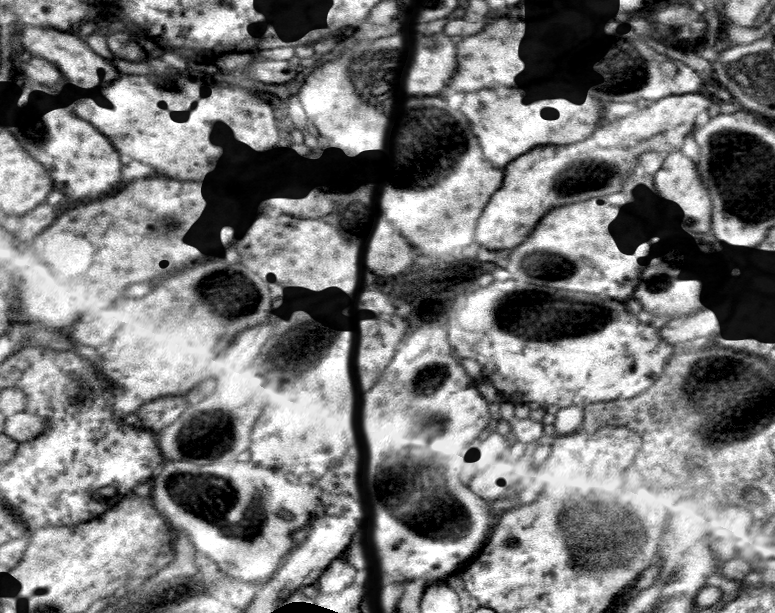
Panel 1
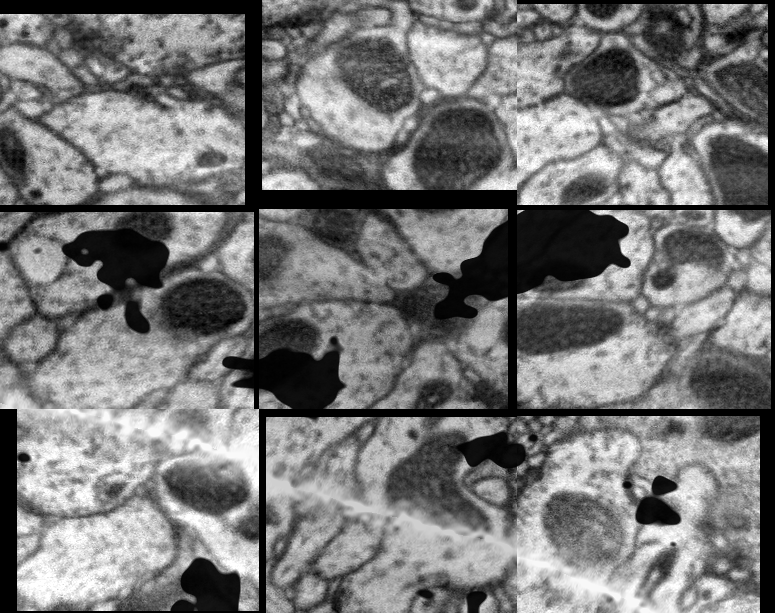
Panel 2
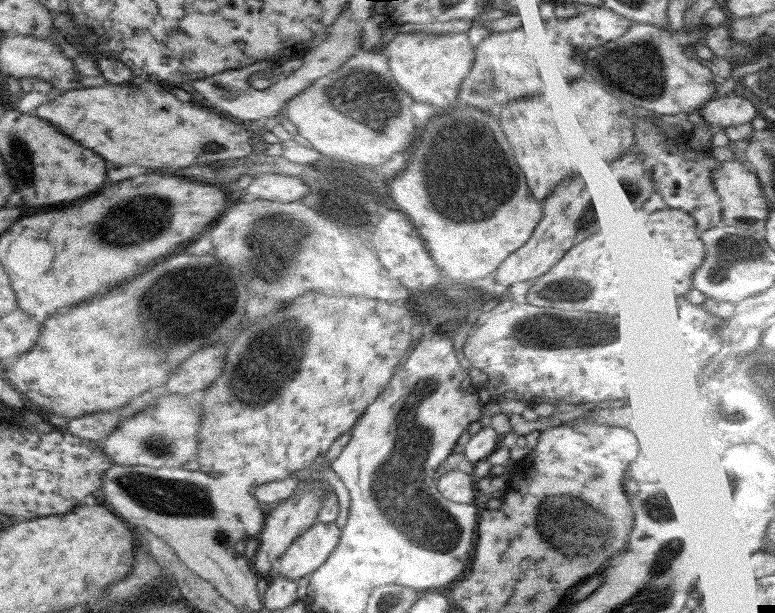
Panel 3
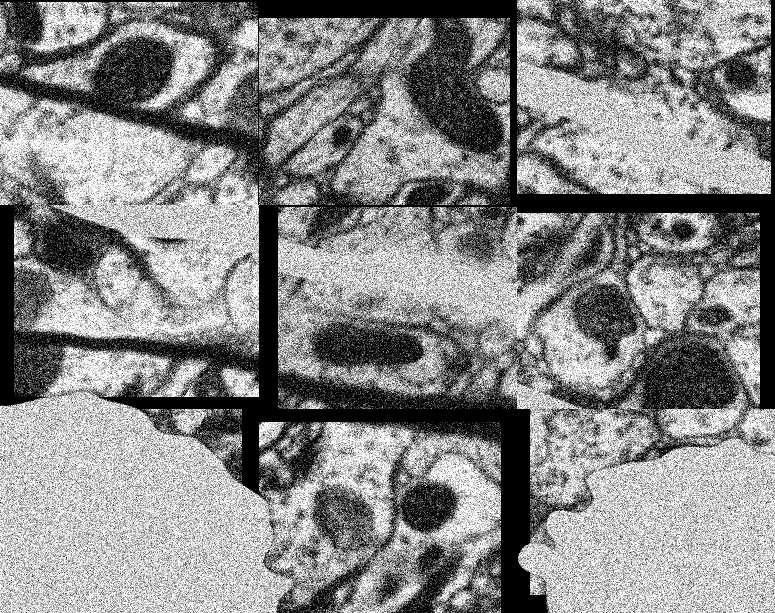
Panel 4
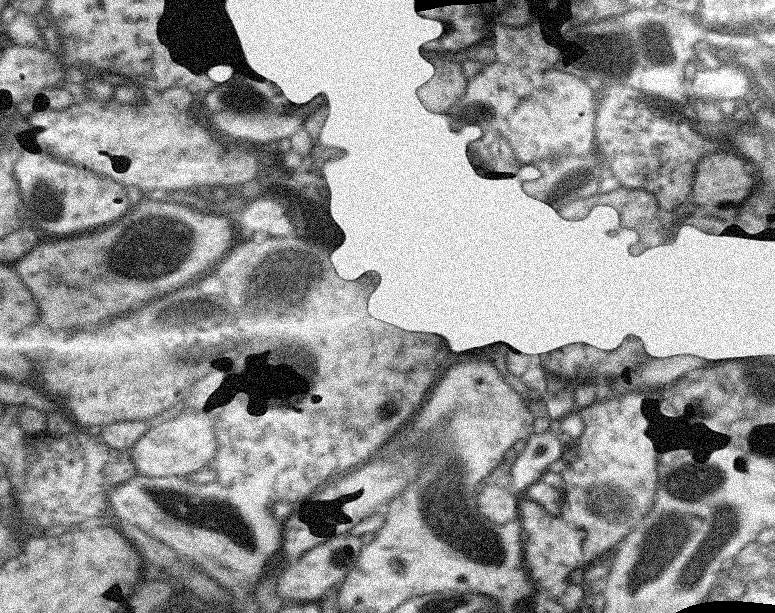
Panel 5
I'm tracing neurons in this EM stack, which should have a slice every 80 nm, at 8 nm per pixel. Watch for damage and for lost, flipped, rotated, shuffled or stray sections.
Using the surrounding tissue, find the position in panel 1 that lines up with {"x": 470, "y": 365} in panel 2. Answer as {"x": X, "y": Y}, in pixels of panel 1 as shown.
{"x": 471, "y": 350}

